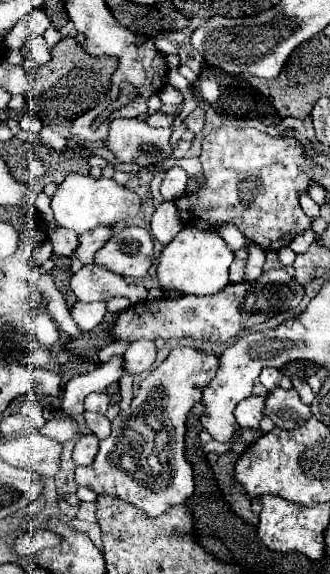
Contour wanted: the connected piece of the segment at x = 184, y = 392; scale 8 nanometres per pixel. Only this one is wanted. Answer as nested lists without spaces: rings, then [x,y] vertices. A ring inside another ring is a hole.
[[[176,346],[170,350],[168,358],[150,370],[138,386],[136,396],[126,412],[120,412],[112,420],[112,434],[100,442],[100,450],[90,466],[76,466],[76,482],[88,486],[96,494],[114,494],[122,500],[136,504],[150,516],[160,516],[170,506],[184,502],[194,492],[194,470],[184,454],[184,434],[186,416],[196,402],[202,400],[202,390],[214,378],[218,370],[218,358],[204,350],[192,346]]]

